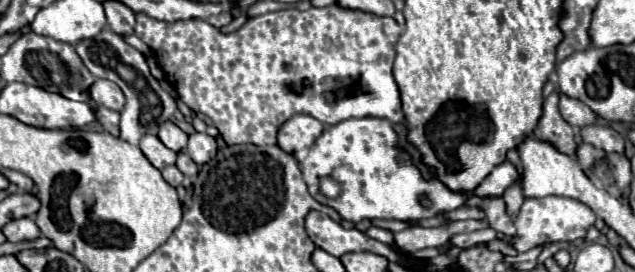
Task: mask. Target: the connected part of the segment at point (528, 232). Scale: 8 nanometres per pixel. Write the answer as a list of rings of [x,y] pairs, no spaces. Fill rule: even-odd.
[[[544,197],[544,199],[526,199],[518,221],[516,221],[516,231],[518,235],[512,237],[510,241],[514,243],[516,251],[528,251],[536,245],[542,243],[552,243],[552,241],[574,241],[578,237],[584,237],[588,227],[592,227],[596,223],[596,215],[594,211],[576,201],[576,199],[568,199],[568,197]]]

